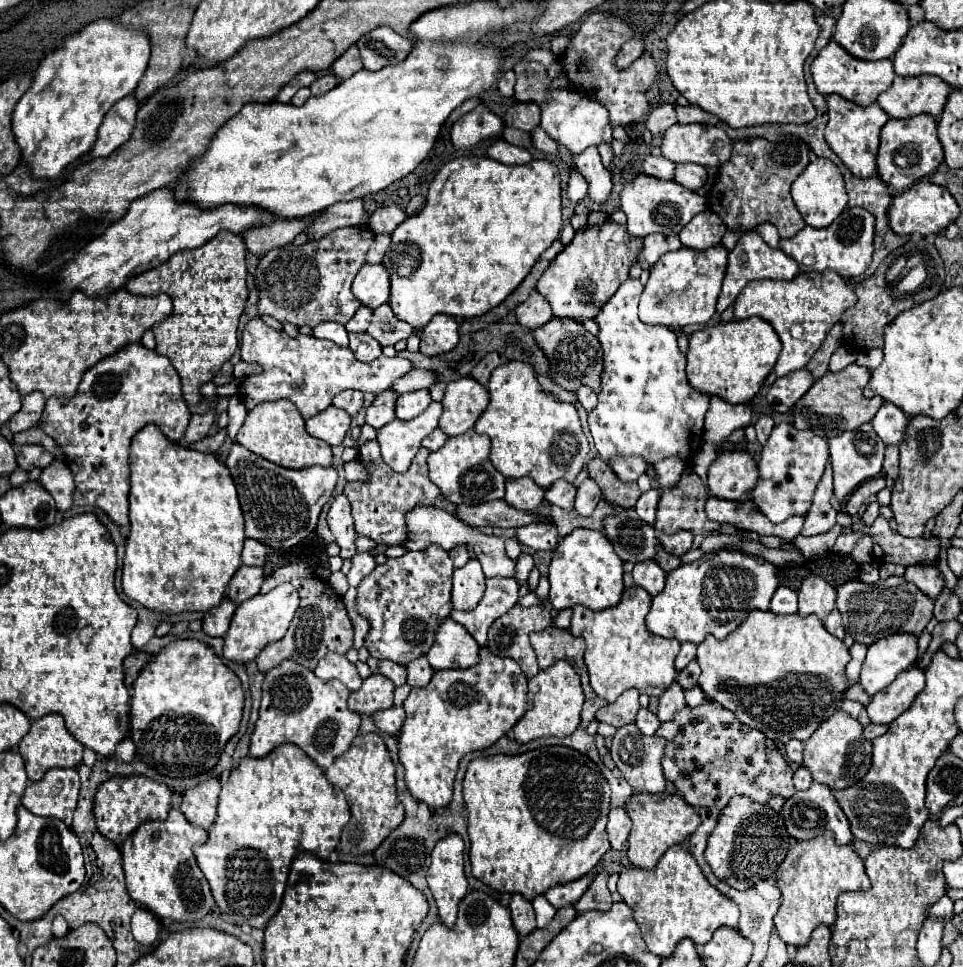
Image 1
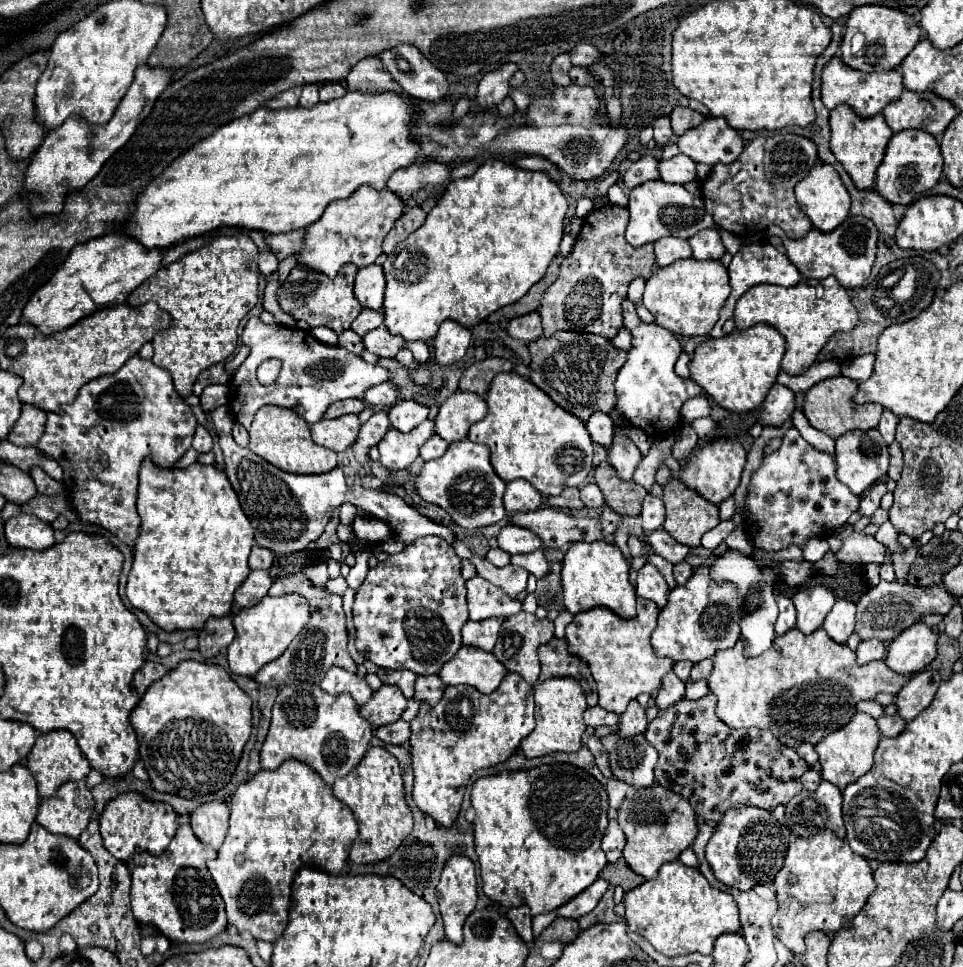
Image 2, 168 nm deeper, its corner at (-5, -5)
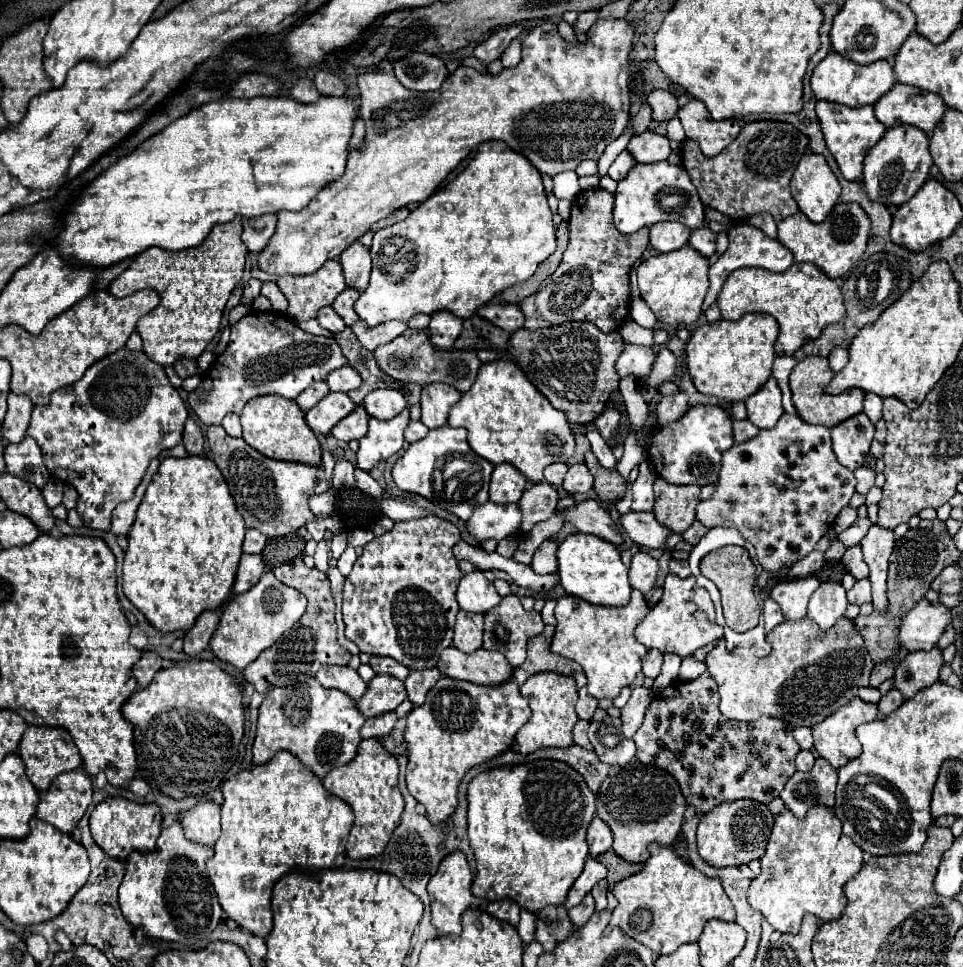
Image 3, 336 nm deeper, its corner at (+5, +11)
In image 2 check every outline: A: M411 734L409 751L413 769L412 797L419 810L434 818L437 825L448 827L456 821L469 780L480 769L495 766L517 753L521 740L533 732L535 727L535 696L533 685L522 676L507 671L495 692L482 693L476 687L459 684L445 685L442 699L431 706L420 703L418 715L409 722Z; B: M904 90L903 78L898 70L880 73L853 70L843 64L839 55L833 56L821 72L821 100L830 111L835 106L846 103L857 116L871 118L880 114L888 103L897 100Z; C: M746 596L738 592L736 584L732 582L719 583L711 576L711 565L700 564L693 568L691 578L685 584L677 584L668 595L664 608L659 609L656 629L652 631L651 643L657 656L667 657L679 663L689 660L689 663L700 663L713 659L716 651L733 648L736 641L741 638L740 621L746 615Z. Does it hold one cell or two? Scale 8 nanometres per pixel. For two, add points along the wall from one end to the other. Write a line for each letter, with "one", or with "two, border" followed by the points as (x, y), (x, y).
A: one
B: one
C: one

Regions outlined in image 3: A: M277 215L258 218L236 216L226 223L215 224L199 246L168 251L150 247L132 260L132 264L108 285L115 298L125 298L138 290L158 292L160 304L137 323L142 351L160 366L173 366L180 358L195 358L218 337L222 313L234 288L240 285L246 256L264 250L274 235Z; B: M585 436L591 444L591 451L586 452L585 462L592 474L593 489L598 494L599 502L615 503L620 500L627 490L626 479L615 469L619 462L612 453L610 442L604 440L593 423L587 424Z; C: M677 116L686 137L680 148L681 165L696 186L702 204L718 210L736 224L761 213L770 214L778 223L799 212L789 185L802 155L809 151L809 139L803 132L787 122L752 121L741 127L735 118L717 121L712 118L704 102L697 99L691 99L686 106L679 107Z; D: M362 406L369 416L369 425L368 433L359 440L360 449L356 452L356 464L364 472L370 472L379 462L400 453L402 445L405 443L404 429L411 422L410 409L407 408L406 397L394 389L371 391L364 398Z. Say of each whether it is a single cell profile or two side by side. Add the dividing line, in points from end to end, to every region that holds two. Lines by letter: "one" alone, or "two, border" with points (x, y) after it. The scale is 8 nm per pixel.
A: two, border (243, 219), (240, 239), (250, 253)
B: two, border (590, 451), (604, 467), (614, 469)
C: two, border (741, 127), (733, 140), (713, 156), (706, 156), (693, 140), (686, 139)
D: two, border (406, 408), (388, 419), (369, 418)

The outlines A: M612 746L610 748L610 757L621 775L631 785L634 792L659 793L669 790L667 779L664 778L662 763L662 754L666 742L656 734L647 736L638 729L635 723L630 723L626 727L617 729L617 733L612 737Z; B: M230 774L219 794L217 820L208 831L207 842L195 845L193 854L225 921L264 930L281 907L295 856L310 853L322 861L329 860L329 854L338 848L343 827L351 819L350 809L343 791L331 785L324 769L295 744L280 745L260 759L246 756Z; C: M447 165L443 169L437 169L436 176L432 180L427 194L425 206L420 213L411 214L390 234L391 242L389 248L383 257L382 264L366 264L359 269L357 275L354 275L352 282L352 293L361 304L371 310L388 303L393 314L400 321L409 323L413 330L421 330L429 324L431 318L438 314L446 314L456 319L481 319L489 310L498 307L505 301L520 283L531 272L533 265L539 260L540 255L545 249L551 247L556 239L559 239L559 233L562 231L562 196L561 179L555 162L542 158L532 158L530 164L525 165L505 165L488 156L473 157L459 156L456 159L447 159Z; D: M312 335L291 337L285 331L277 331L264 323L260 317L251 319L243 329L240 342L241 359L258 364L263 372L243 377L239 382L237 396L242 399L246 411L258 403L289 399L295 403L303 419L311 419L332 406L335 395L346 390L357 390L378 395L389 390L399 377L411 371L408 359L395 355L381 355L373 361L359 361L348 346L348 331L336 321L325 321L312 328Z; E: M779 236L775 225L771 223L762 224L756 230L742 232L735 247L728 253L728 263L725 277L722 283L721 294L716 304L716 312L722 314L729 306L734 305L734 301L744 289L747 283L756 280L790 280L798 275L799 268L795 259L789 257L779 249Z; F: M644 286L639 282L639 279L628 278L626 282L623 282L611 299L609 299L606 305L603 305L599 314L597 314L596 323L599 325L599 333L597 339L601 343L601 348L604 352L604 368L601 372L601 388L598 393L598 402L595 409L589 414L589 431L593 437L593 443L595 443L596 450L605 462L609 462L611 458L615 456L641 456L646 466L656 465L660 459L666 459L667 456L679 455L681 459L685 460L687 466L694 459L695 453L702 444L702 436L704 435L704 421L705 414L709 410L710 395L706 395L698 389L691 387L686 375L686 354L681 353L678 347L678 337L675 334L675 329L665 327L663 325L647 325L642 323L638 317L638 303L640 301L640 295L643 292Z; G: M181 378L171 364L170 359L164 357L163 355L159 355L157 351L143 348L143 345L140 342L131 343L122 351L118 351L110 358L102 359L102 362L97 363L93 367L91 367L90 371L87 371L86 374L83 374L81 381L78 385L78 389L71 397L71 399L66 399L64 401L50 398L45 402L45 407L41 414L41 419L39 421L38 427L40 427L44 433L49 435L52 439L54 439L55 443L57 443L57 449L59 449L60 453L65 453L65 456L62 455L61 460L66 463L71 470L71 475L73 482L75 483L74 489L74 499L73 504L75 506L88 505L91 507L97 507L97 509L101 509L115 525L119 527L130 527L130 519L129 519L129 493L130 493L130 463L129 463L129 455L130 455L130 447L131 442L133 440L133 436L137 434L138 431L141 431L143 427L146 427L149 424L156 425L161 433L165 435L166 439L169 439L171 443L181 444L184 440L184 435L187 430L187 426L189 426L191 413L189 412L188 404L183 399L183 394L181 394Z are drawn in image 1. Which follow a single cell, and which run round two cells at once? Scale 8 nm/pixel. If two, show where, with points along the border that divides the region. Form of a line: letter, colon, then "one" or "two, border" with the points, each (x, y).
A: one
B: one
C: two, border (382, 264), (381, 266), (386, 271), (389, 279), (388, 302)
D: two, border (312, 335), (330, 340), (348, 346)
E: two, border (756, 229), (768, 244), (778, 248)
F: one
G: one

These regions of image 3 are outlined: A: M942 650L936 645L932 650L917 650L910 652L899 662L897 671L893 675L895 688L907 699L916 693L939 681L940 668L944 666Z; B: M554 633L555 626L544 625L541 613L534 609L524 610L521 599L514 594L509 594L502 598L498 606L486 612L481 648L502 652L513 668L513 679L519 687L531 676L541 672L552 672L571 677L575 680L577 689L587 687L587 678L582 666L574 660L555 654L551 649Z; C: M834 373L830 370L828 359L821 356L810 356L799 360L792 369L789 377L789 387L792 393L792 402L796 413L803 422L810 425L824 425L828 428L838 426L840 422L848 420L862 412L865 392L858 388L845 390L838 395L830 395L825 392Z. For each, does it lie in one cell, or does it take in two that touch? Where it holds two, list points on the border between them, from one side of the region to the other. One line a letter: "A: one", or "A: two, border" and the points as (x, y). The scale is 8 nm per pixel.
A: one
B: two, border (545, 625), (541, 632), (533, 635), (527, 641), (526, 657), (522, 663), (513, 669)
C: one

